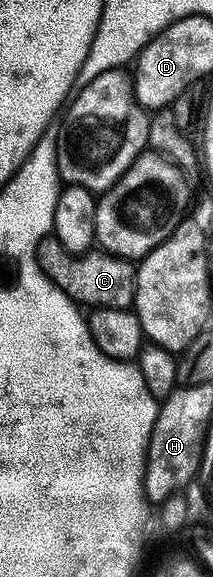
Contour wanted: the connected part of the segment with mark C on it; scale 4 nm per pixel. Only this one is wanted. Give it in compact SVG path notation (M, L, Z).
M45 236L37 244L37 261L43 274L63 294L67 294L78 305L95 308L133 308L137 289L137 270L122 256L112 256L104 250L90 250L74 254L57 241L56 236Z

